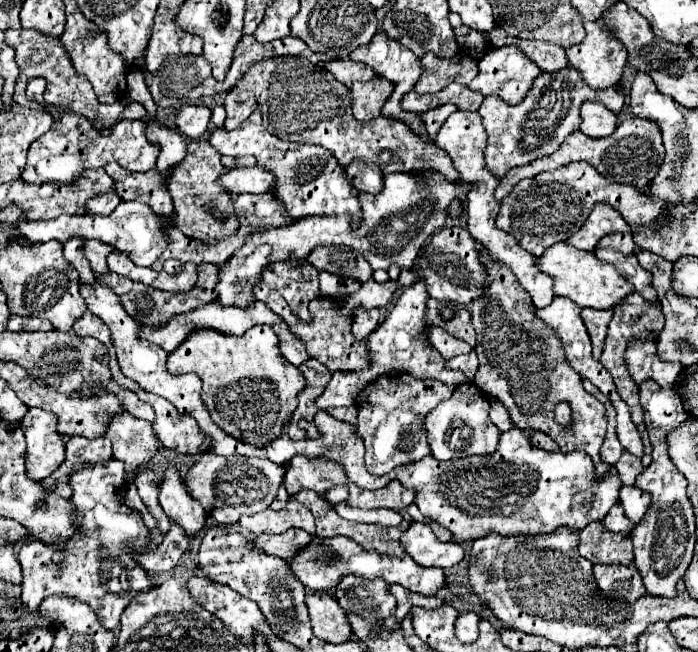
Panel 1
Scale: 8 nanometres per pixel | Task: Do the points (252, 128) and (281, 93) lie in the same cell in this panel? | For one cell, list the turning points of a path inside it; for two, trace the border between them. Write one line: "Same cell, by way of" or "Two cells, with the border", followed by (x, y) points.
Two cells, with the border (223, 127), (226, 128), (226, 130), (236, 130), (236, 128), (239, 128), (257, 109), (261, 110), (263, 118)

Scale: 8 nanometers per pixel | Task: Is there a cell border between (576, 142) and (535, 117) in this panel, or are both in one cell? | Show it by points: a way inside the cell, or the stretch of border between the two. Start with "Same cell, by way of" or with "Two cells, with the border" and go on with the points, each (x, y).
Two cells, with the border (500, 179), (504, 178), (516, 166), (525, 166), (536, 158), (550, 156), (550, 154), (556, 152), (562, 145), (562, 142), (572, 132), (579, 129)

